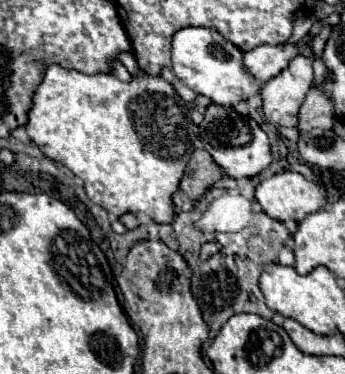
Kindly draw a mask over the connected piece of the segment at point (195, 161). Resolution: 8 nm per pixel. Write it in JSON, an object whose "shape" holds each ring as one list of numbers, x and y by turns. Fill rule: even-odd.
{"shape":[[195,150,185,168,185,176,179,184,179,190,191,198,193,208,193,202,199,200,203,192,221,178,223,178,221,168,211,160,211,156,205,150]]}

